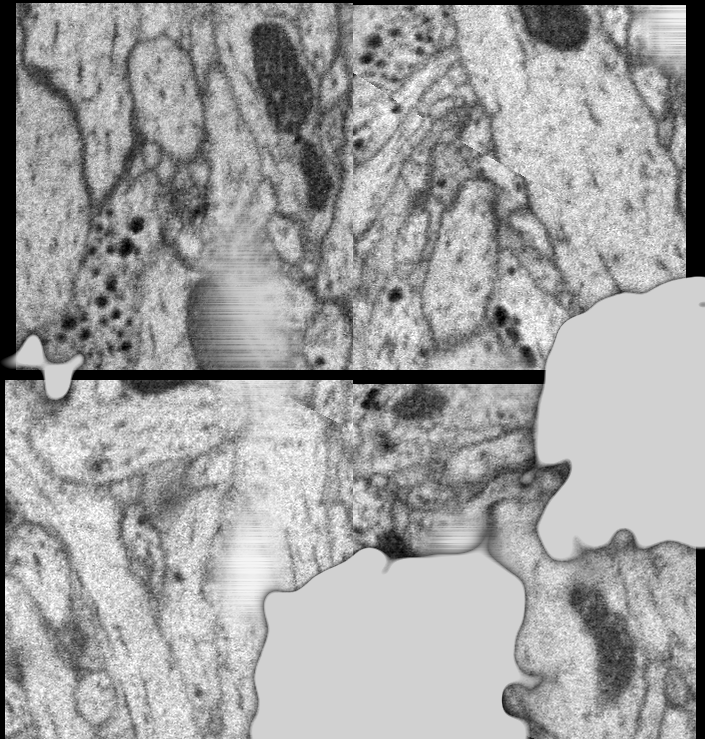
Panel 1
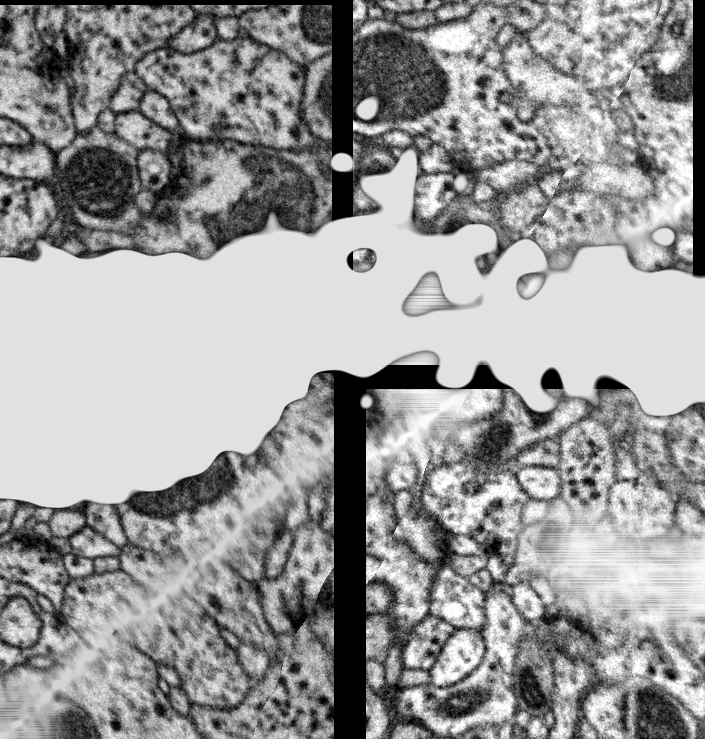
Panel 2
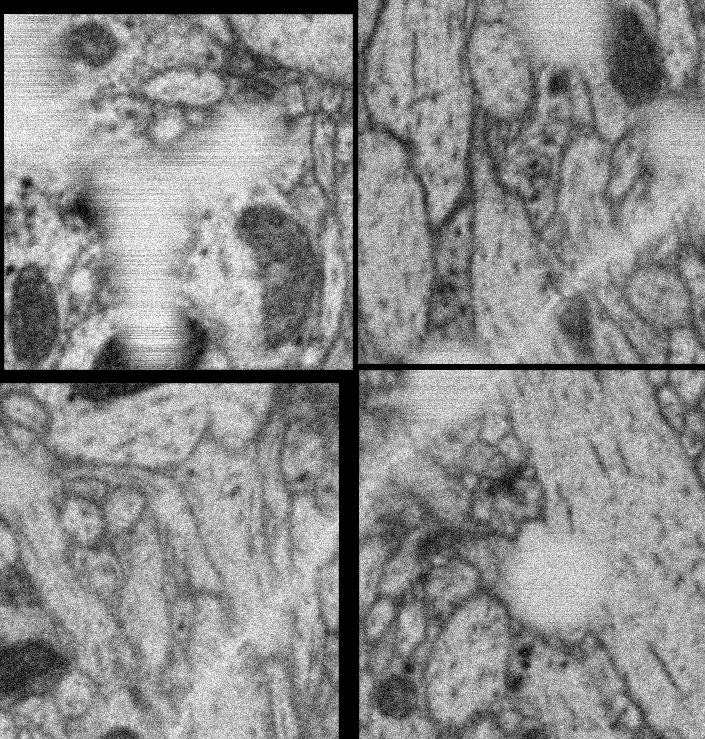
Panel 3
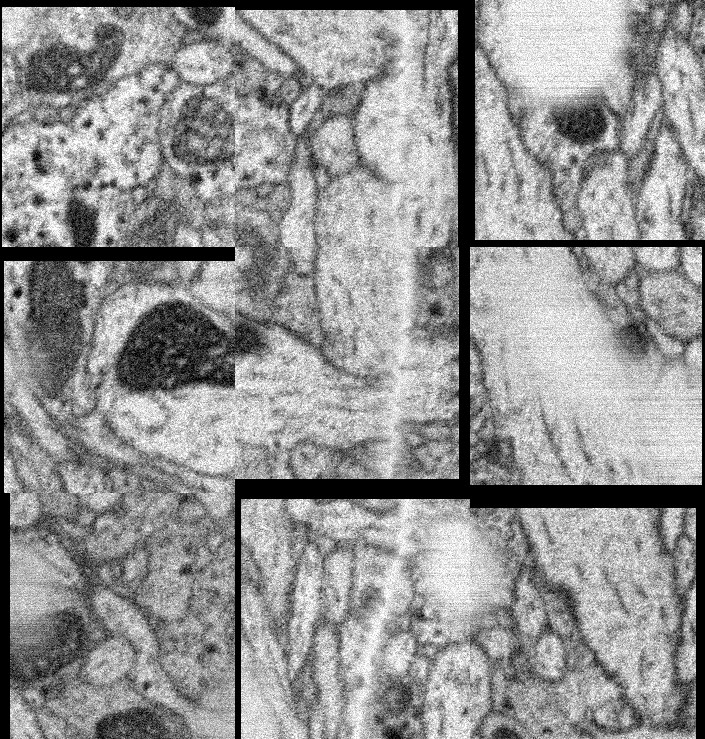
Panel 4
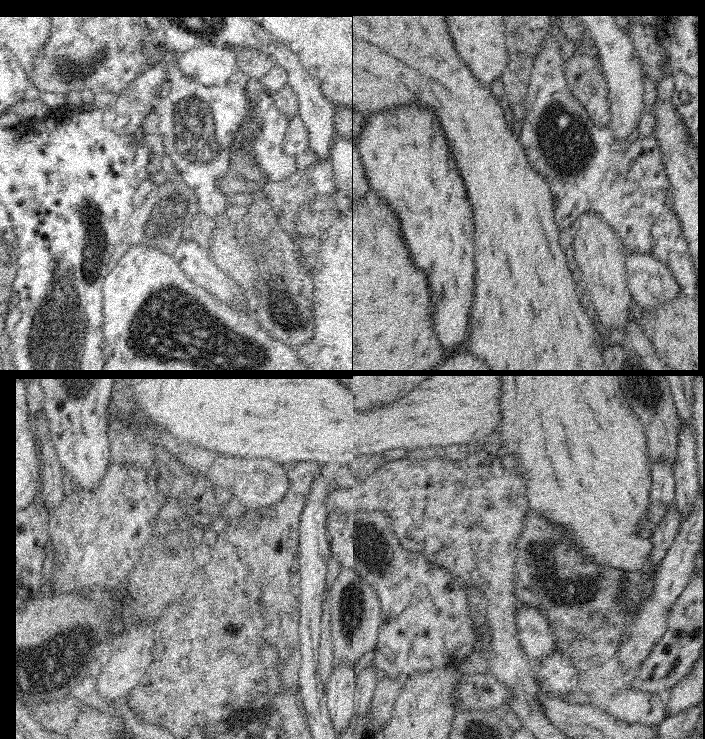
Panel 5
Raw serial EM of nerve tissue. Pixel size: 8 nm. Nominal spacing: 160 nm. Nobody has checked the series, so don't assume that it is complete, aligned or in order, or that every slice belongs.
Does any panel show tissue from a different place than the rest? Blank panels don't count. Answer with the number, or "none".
2

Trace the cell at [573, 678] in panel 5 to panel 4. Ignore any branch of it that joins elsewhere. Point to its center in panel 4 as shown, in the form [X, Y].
[550, 664]

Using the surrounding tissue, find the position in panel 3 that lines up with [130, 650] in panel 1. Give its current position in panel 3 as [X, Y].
[101, 659]

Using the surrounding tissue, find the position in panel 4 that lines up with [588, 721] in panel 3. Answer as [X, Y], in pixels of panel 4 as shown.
[567, 737]

